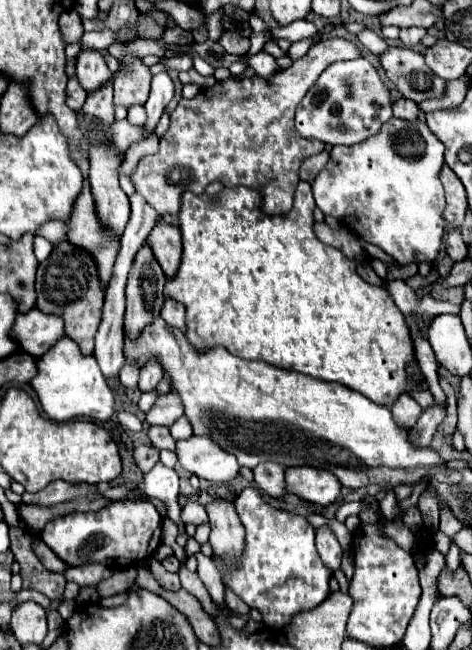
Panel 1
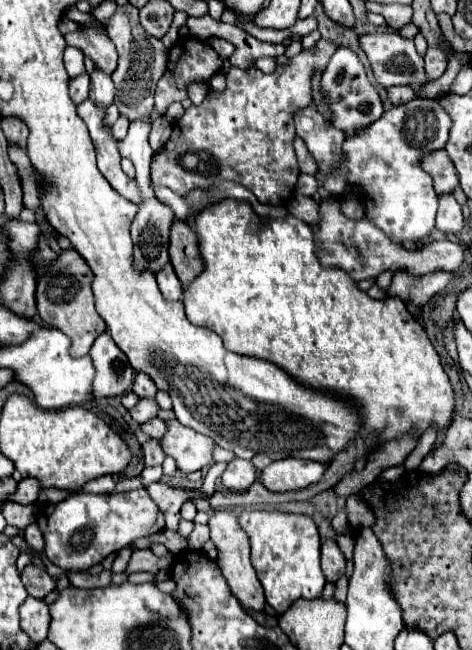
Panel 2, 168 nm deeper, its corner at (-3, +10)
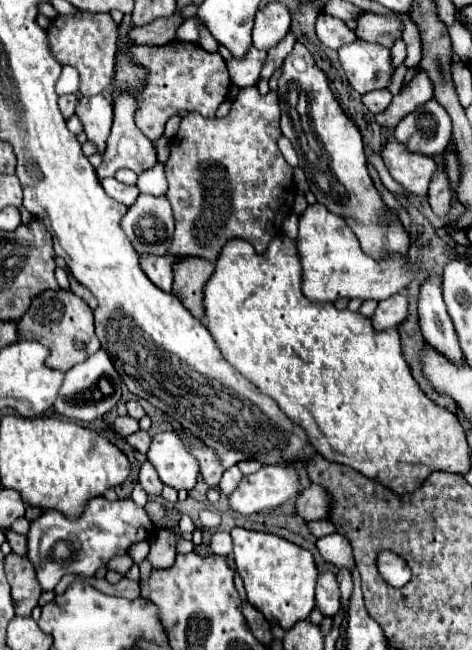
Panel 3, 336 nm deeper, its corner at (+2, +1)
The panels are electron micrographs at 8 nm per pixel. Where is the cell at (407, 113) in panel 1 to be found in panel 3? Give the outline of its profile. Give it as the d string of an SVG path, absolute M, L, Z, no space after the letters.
M379 89L379 91L371 91L367 95L363 95L363 103L371 113L383 113L387 109L387 105L391 105L391 91L389 89Z

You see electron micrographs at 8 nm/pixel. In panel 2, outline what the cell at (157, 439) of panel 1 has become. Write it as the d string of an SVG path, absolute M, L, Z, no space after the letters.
M152 418L152 420L144 422L140 428L142 428L142 432L144 432L146 436L160 440L160 438L164 436L164 432L166 432L166 422L160 420L160 418Z

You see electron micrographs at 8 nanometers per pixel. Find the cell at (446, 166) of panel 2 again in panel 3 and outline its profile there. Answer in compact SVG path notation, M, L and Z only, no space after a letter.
M389 137L381 151L381 157L391 173L391 177L401 183L413 195L427 195L429 183L437 171L437 163L431 157L409 153L401 143Z

